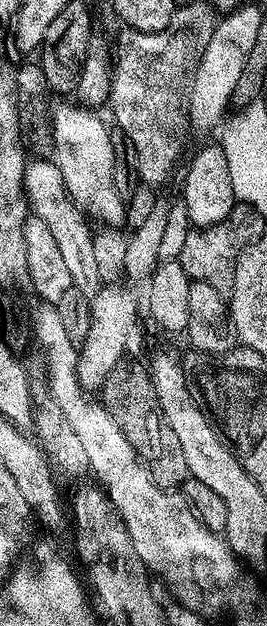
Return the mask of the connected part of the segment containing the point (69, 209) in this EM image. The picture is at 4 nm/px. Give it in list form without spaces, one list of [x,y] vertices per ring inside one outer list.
[[[30,160],[26,164],[26,196],[33,217],[44,220],[52,228],[52,236],[56,236],[56,244],[60,244],[60,252],[64,256],[68,272],[72,275],[74,289],[85,298],[98,296],[104,283],[100,276],[100,264],[96,264],[96,248],[94,234],[86,224],[86,217],[72,201],[64,176],[60,176],[60,168],[53,160]]]

